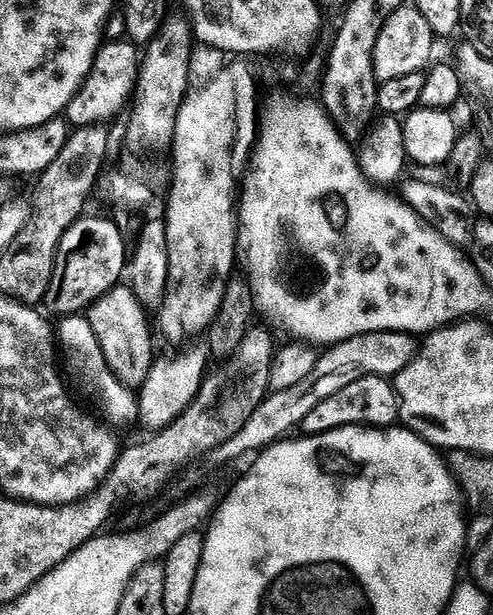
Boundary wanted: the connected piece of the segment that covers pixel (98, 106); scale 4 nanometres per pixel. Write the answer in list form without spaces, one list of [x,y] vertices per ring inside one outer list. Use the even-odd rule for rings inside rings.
[[[130,42],[123,44],[104,43],[95,55],[91,73],[87,75],[86,82],[80,86],[79,92],[69,102],[65,119],[72,129],[88,128],[94,124],[104,125],[111,120],[123,107],[132,103],[135,86],[139,80],[141,56],[136,45]]]

